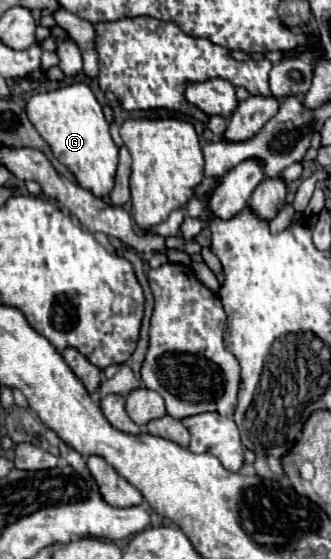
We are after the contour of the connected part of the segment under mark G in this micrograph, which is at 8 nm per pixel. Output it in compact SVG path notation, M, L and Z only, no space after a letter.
M77 82L53 92L35 94L27 102L27 116L43 140L49 144L55 158L67 166L81 188L89 190L97 198L109 196L115 184L119 150L111 140L109 124L103 116L101 104L87 84Z

